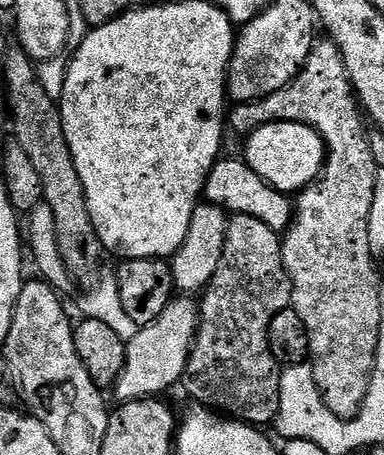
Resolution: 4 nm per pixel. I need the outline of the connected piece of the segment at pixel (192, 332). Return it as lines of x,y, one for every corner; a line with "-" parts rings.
171,298
167,309
163,309
155,321
137,330
135,337
128,340
125,364
115,384
115,392
117,391
121,403
164,396
168,387
173,387
176,383
178,386
184,380
189,354
197,342
199,326
198,304
189,299
192,298

